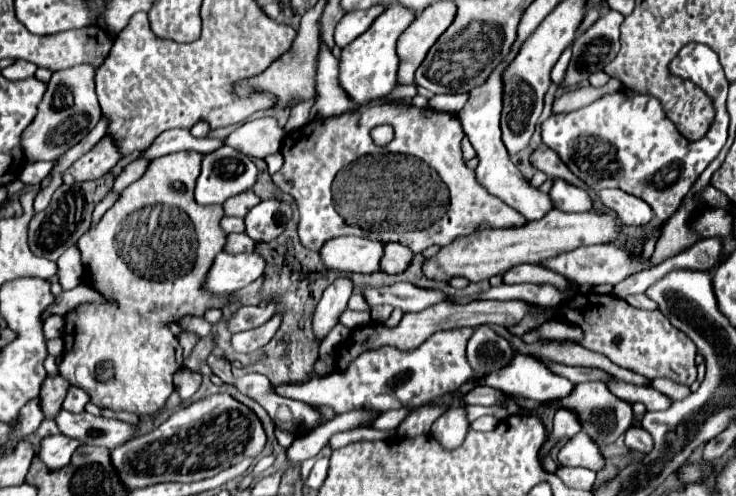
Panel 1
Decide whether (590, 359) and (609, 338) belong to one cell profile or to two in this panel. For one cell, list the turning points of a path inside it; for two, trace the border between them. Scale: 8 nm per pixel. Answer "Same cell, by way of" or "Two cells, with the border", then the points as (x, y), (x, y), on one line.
Two cells, with the border (578, 342), (582, 348), (600, 353), (608, 357), (615, 365), (638, 373), (650, 380)

